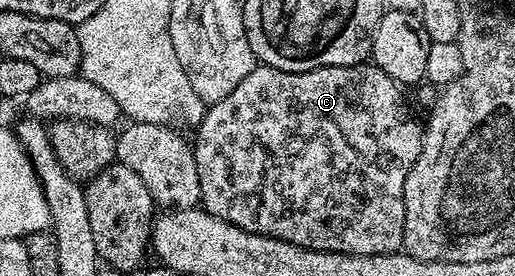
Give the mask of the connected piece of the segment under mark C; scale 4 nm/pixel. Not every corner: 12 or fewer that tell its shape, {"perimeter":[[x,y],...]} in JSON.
{"perimeter":[[369,61],[254,67],[191,146],[200,206],[392,255],[422,120]]}

